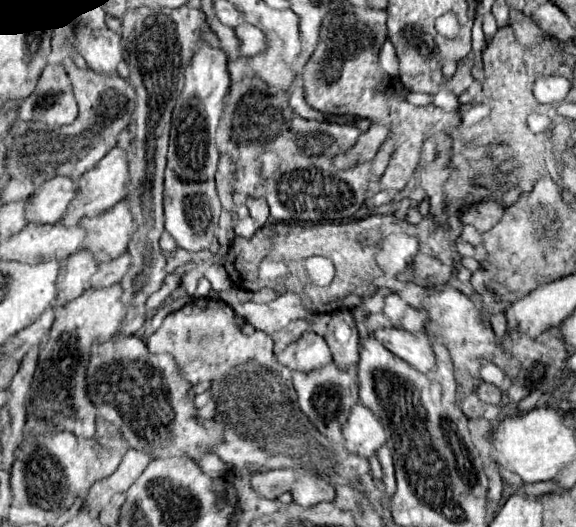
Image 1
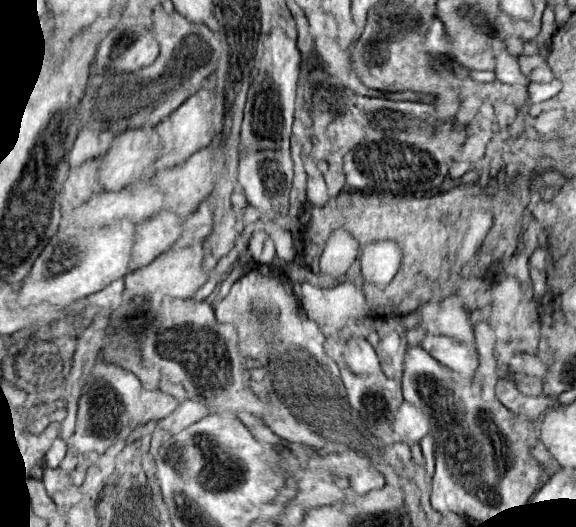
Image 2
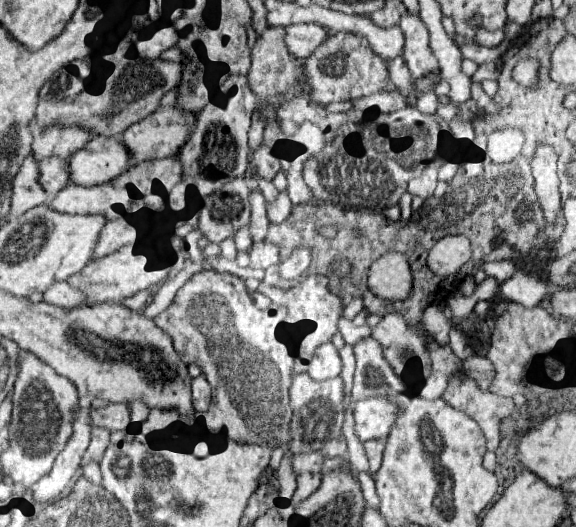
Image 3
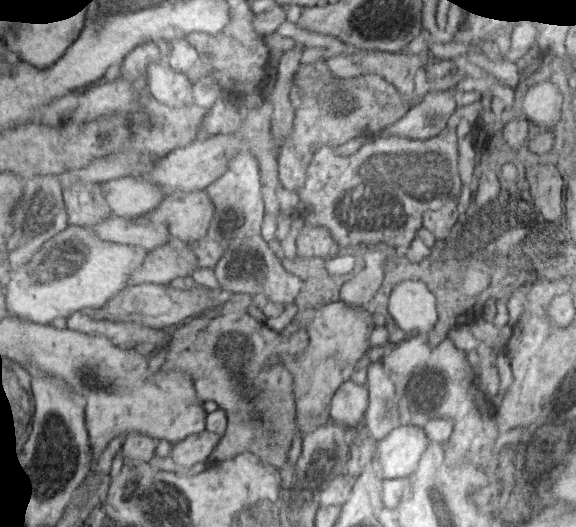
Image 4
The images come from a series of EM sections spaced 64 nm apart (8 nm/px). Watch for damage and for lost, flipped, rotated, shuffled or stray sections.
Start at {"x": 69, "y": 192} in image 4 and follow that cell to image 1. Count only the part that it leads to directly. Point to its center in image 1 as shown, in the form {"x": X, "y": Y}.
{"x": 11, "y": 217}

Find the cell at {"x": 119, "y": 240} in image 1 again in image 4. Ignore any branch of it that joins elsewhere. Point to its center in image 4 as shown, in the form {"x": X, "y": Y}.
{"x": 188, "y": 213}

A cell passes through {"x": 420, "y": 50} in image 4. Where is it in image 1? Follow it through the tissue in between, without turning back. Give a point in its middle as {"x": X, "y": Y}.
{"x": 343, "y": 77}

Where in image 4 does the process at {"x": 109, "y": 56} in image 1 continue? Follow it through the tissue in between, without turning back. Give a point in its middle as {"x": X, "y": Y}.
{"x": 168, "y": 87}

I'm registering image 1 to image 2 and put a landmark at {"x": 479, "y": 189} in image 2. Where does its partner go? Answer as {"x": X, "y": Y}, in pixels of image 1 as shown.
{"x": 399, "y": 218}

